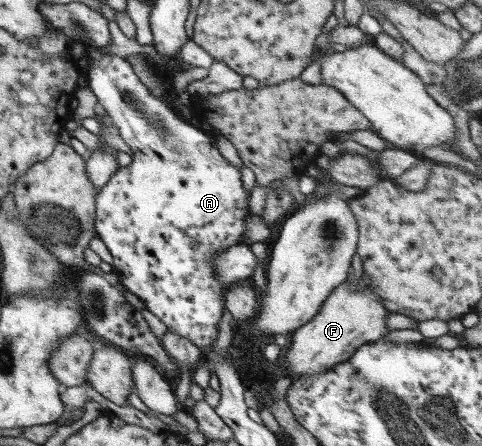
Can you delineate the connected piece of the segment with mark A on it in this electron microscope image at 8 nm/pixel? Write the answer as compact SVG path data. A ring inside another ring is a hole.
M83 42L76 43L75 47L99 108L119 130L132 155L131 163L119 167L96 194L96 234L112 254L111 266L125 289L134 293L168 330L185 336L204 354L217 340L226 309L225 295L242 282L222 285L213 276L212 261L218 257L216 254L243 242L245 218L251 212L250 196L243 189L241 171L219 152L214 134L196 127L161 97L153 96L151 89L133 73L127 59Z

